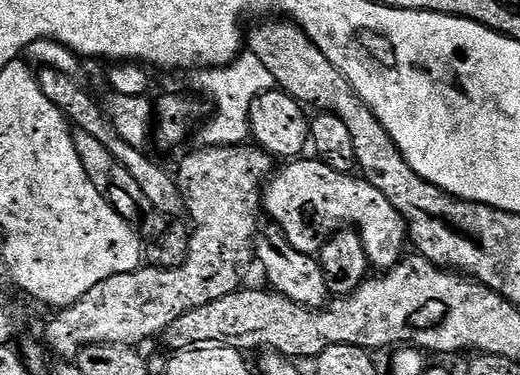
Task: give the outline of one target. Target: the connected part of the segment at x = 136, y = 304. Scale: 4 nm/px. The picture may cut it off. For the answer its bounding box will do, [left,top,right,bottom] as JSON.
[104,143,276,347]

